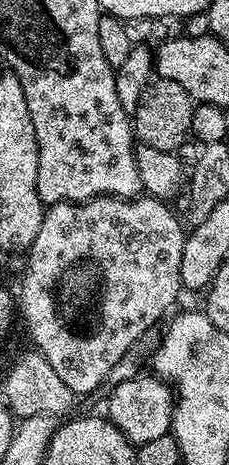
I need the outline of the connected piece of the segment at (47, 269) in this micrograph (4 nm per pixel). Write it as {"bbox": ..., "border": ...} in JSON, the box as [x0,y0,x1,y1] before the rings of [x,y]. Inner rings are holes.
{"bbox":[18,195,186,395],"border":[[[137,195],[131,199],[125,199],[123,197],[94,197],[90,201],[63,201],[57,205],[47,206],[44,210],[44,218],[42,219],[42,227],[38,227],[38,235],[34,239],[32,248],[27,250],[26,258],[28,257],[28,266],[24,269],[24,278],[20,281],[20,297],[18,293],[18,313],[24,316],[24,325],[28,328],[28,333],[32,336],[32,341],[34,344],[35,352],[41,353],[41,355],[46,359],[46,363],[50,363],[50,367],[54,367],[54,372],[61,377],[62,383],[66,383],[66,387],[70,387],[70,391],[74,395],[80,395],[80,393],[92,393],[100,384],[105,384],[108,381],[108,376],[110,371],[114,366],[119,363],[122,358],[129,356],[133,352],[132,348],[136,345],[136,340],[143,335],[147,329],[152,329],[156,324],[159,326],[161,324],[160,316],[171,307],[176,301],[176,296],[182,293],[182,286],[180,284],[180,271],[182,269],[182,251],[184,250],[184,239],[186,236],[185,226],[182,224],[180,226],[180,221],[178,218],[172,214],[171,204],[165,203],[156,197],[151,197],[149,195]]]}

